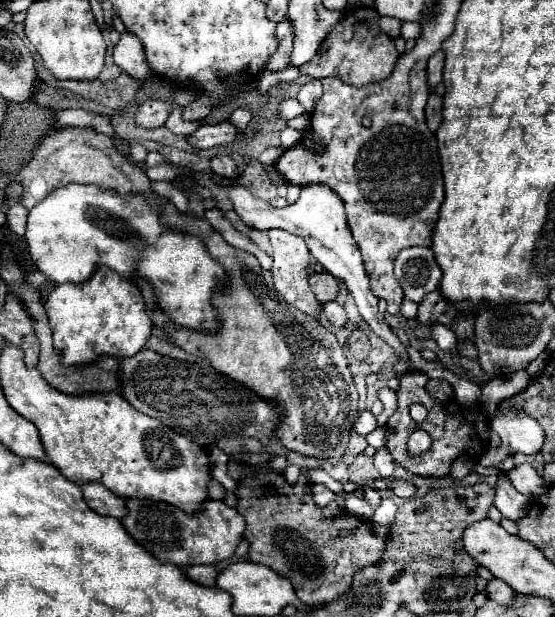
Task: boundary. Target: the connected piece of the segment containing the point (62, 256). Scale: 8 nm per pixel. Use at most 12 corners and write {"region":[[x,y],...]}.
{"region":[[78,183],[30,209],[54,283],[96,265],[156,287],[178,325],[216,331],[222,265],[144,197]]}

